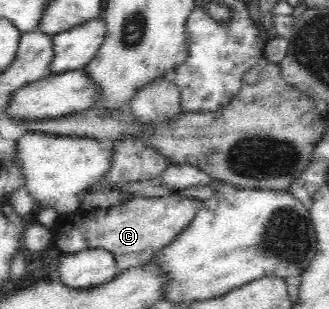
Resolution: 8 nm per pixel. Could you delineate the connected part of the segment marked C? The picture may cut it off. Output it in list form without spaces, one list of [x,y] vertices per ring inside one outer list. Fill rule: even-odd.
[[[173,191],[167,196],[137,196],[131,202],[108,209],[60,217],[51,227],[52,244],[66,254],[103,248],[114,254],[116,267],[122,272],[157,258],[159,250],[193,220],[201,206],[201,201],[184,194],[184,191]]]

